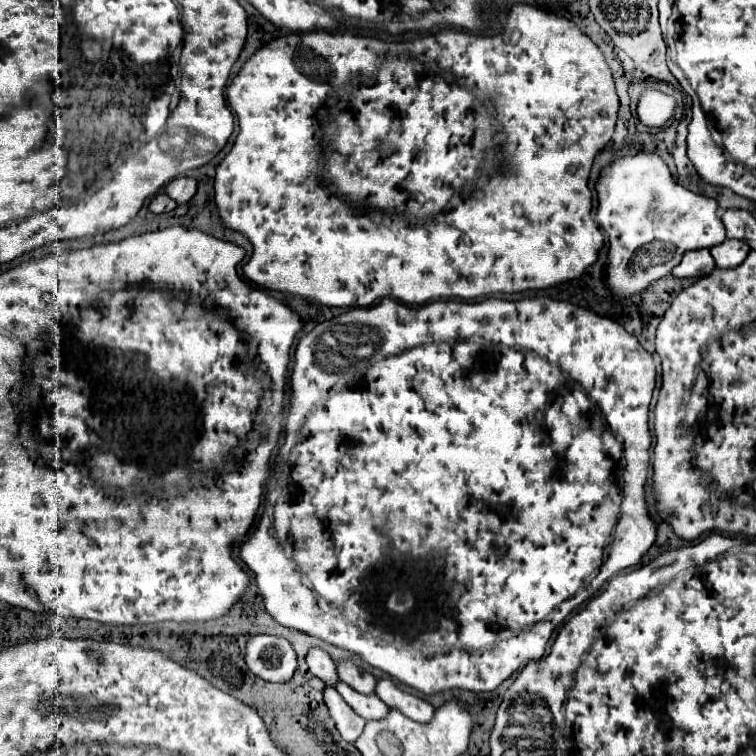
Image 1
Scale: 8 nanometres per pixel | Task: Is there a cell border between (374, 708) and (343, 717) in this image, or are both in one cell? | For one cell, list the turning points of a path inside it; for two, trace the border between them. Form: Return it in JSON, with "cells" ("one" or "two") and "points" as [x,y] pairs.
{"cells":"two","points":[[335,687],[335,690],[339,692],[343,700],[366,721]]}

